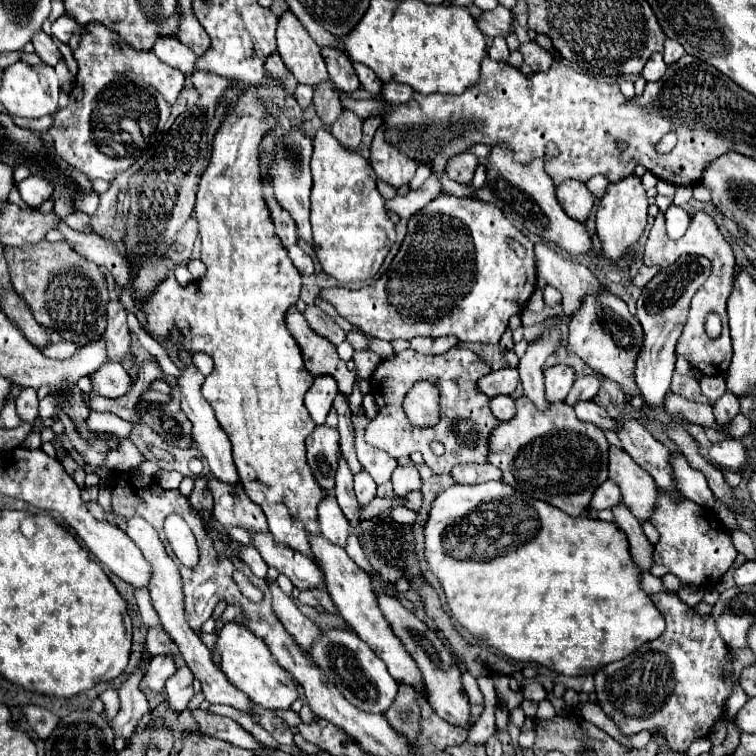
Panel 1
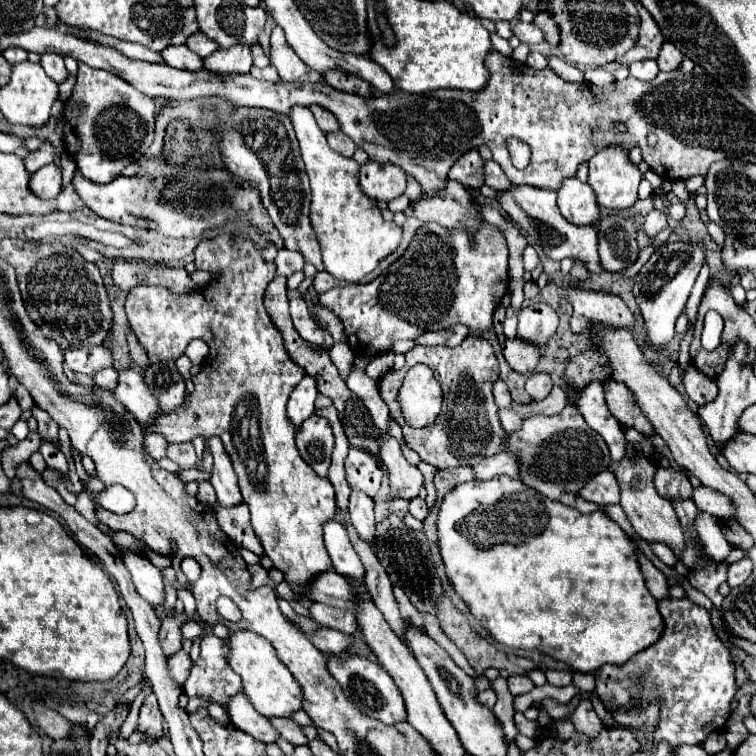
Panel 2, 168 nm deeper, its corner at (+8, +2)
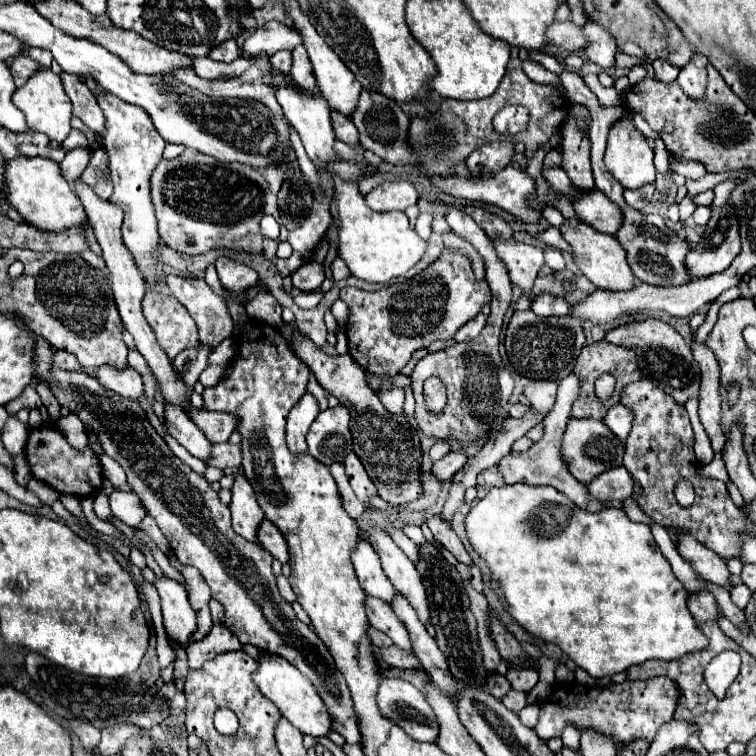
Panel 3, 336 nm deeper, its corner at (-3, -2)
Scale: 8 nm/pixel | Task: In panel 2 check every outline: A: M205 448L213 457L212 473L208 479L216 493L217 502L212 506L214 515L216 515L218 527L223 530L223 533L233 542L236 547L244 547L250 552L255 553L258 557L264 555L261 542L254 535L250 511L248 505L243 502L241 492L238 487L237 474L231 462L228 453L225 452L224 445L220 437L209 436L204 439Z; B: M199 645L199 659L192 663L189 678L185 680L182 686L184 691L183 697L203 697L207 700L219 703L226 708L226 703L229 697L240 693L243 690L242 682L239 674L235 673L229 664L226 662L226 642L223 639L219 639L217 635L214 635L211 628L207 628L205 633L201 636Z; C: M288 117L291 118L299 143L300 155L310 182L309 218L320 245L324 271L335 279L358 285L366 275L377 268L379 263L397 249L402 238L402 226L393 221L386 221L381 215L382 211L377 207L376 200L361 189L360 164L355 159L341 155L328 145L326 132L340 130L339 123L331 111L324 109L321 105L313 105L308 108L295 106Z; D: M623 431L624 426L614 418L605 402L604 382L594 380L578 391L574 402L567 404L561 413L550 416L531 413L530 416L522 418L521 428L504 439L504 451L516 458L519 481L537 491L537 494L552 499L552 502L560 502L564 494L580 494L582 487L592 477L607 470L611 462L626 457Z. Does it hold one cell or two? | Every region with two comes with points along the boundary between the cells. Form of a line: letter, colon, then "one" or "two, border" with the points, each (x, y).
A: two, border (217, 502), (224, 506), (232, 506), (242, 502)
B: one
C: two, border (308, 107), (316, 123), (325, 132)
D: two, border (573, 402), (586, 424), (606, 444), (612, 461)

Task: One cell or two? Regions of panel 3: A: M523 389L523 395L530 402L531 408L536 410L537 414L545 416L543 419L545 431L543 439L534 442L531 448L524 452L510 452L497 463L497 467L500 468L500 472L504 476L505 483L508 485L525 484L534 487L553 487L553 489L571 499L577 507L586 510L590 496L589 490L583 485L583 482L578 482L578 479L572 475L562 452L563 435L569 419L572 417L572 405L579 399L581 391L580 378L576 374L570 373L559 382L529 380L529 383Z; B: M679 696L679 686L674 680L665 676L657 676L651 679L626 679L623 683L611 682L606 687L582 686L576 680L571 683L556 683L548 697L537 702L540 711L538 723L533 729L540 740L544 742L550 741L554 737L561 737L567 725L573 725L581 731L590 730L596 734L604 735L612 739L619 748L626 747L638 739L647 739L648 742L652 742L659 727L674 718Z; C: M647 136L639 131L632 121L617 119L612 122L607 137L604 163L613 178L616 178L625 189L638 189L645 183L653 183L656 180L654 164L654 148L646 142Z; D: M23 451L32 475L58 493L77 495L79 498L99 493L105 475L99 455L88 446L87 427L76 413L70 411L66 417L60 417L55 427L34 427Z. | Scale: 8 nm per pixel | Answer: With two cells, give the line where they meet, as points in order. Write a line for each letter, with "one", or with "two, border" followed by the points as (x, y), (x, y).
A: two, border (557, 382), (555, 401), (547, 416)
B: one
C: one
D: two, border (57, 424), (58, 429), (65, 438), (75, 447), (82, 449), (88, 446)

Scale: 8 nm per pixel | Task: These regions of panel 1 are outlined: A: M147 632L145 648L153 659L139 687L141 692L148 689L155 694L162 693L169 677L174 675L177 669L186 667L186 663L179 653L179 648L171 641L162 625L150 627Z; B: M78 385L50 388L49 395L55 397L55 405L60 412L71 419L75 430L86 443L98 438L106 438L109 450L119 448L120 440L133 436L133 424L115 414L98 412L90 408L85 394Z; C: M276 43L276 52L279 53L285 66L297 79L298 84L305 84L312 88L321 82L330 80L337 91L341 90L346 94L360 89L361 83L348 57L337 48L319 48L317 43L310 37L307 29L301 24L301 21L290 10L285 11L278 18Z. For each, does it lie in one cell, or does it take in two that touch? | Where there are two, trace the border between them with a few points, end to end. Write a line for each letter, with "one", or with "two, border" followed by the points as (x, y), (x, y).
A: two, border (152, 656), (169, 653), (174, 659), (177, 668)
B: two, border (92, 410), (86, 418), (86, 423), (98, 431), (108, 431), (114, 434), (119, 440)
C: two, border (322, 49), (321, 56), (329, 79)

